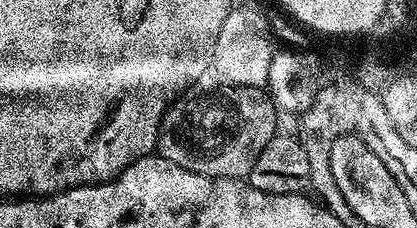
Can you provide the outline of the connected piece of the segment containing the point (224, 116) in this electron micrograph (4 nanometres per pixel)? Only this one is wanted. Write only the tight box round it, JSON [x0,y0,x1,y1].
[157,83,277,178]

